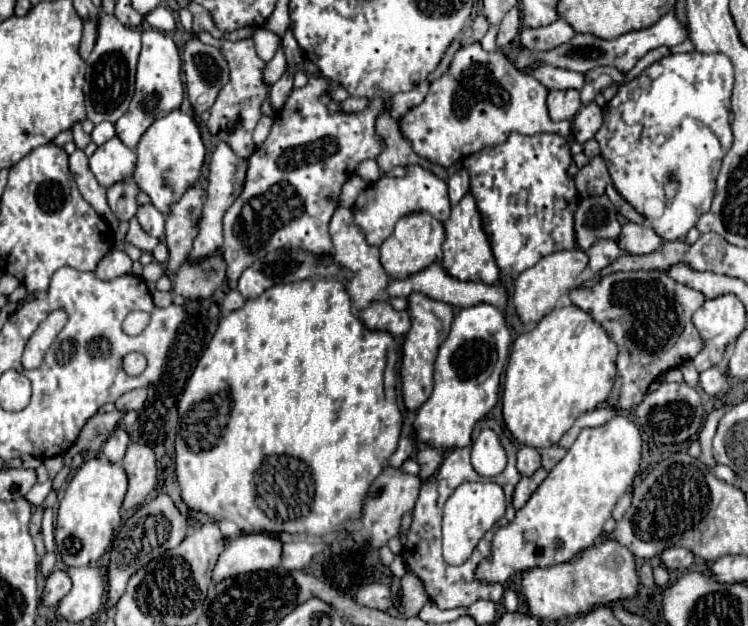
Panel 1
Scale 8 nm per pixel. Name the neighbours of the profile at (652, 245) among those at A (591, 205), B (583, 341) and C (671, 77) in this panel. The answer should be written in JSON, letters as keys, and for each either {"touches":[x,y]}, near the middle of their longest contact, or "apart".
{"A":{"touches":[620,233]},"B":"apart","C":{"touches":[654,231]}}

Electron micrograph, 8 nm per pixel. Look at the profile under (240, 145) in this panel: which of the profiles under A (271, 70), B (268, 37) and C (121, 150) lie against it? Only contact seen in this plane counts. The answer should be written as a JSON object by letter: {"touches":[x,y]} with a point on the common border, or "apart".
{"A":{"touches":[263,76]},"B":{"touches":[257,52]},"C":"apart"}

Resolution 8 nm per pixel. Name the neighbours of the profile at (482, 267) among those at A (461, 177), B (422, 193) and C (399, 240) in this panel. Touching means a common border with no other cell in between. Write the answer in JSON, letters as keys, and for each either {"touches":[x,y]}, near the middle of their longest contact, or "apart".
{"A":{"touches":[459,200]},"B":{"touches":[449,215]},"C":{"touches":[443,241]}}

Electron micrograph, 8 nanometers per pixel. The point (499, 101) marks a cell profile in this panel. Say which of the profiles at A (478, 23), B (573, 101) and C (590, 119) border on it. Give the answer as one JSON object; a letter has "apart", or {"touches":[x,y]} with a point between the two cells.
{"A":{"touches":[471,43]},"B":{"touches":[549,114]},"C":{"touches":[570,128]}}

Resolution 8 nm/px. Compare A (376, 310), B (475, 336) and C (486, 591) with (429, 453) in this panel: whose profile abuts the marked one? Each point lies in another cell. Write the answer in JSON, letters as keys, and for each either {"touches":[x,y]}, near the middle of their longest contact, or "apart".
{"A":"apart","B":{"touches":[435,447]},"C":{"touches":[438,469]}}

